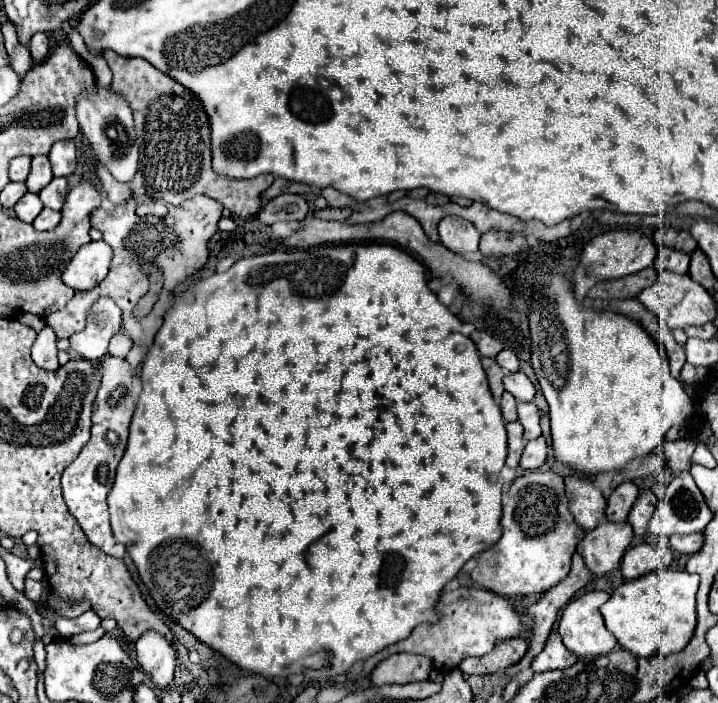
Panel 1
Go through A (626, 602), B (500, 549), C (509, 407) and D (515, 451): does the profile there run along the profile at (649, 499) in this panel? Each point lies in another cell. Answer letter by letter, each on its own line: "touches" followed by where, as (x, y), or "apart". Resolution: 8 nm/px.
A: apart
B: apart
C: apart
D: apart

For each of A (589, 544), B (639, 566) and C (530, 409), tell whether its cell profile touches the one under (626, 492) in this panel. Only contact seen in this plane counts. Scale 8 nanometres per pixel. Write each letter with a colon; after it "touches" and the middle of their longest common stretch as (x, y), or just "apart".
A: touches (614, 521)
B: apart
C: apart

